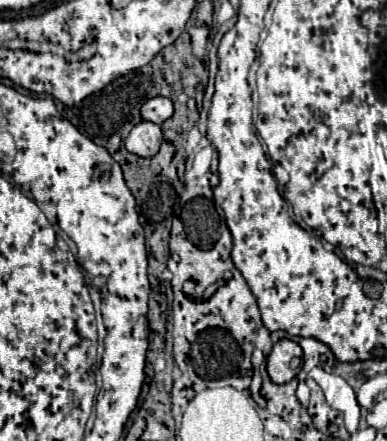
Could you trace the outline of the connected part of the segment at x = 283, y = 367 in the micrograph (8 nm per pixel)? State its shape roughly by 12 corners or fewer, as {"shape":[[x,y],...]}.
{"shape":[[282,338],[268,356],[274,384],[286,384],[302,370],[302,348]]}

